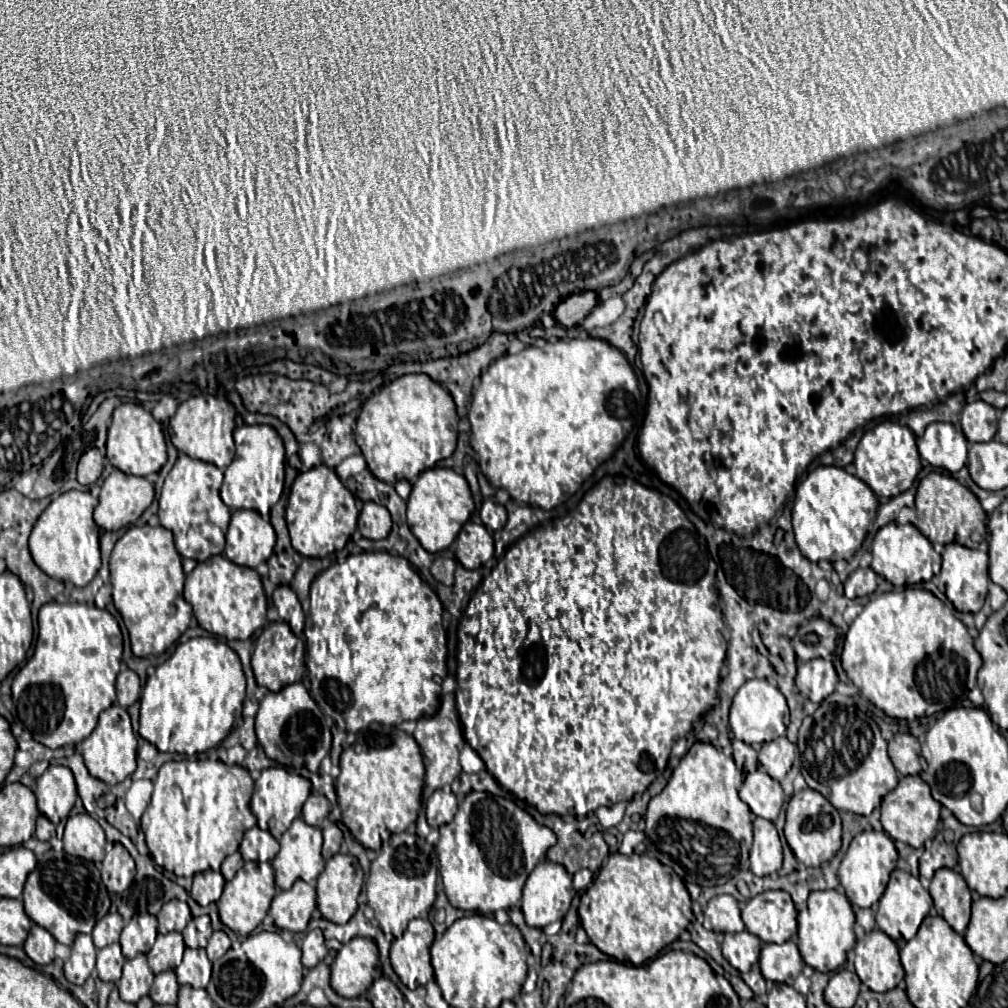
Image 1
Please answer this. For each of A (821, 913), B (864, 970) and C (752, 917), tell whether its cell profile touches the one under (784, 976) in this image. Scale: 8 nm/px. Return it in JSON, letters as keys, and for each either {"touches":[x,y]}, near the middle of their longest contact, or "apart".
{"A":{"touches":[799,951]},"B":"apart","C":{"touches":[779,943]}}

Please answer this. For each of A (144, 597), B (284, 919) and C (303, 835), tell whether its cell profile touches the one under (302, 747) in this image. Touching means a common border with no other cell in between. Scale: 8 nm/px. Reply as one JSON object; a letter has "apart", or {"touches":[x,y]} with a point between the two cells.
{"A":"apart","B":"apart","C":"apart"}

